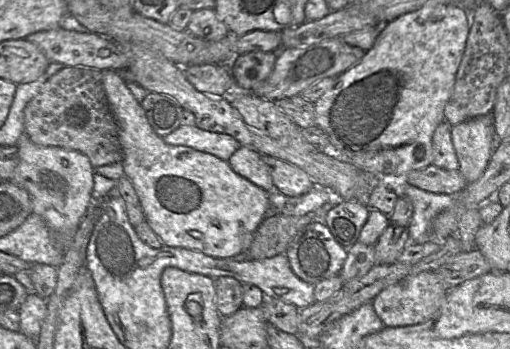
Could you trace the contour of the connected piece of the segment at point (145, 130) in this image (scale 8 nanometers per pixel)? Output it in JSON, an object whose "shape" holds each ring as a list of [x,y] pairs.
{"shape":[[[102,70],[103,86],[119,130],[122,167],[138,195],[145,220],[164,245],[200,251],[214,258],[244,257],[253,233],[270,208],[269,192],[237,174],[228,161],[189,146],[170,145],[150,125],[146,113],[116,70]]]}

